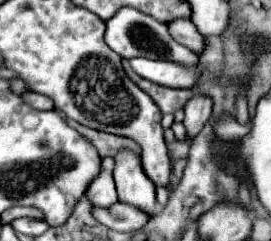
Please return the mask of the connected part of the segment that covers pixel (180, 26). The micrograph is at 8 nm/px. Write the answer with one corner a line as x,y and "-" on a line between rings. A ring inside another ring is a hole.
174,20
168,24
168,32
178,44
182,44
194,52
204,50
204,38
198,34
192,20

